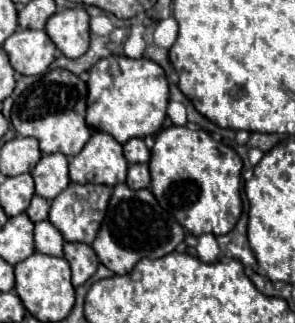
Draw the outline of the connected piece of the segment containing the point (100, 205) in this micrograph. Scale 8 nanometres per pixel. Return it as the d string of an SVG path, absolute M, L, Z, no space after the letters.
M70 182L70 186L52 200L48 220L52 222L52 226L58 228L58 232L64 236L66 242L86 242L86 244L92 244L96 234L98 234L98 230L100 230L100 224L102 224L102 220L106 216L110 194L112 194L110 186Z

